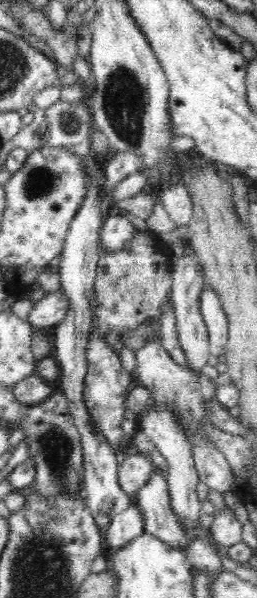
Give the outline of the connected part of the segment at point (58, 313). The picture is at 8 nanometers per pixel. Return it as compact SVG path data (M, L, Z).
M62 291L46 293L29 311L28 321L35 327L58 325L67 314L68 300Z

